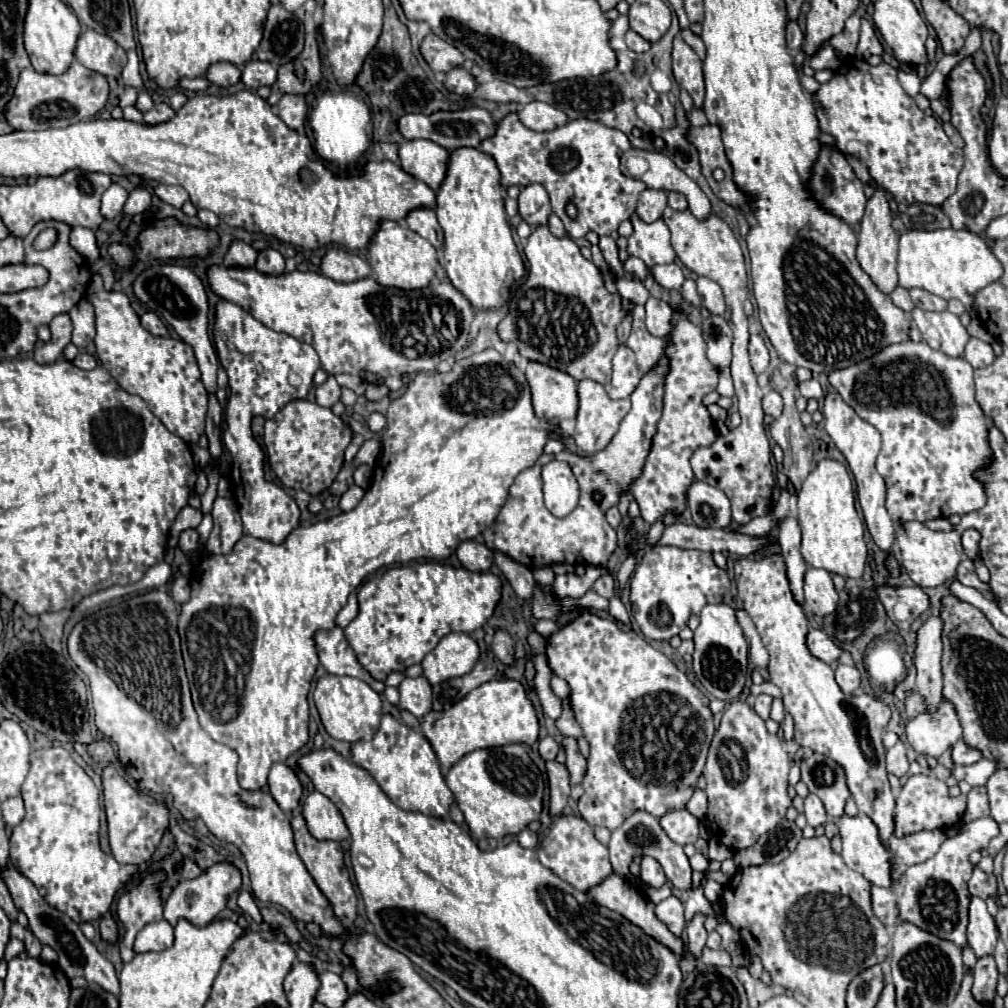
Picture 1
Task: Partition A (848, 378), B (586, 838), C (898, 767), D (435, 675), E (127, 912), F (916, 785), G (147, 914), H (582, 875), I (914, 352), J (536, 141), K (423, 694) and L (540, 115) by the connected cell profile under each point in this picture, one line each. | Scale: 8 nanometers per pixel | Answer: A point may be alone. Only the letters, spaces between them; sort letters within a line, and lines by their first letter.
A I
B H
C
D
E G
F
J
K
L

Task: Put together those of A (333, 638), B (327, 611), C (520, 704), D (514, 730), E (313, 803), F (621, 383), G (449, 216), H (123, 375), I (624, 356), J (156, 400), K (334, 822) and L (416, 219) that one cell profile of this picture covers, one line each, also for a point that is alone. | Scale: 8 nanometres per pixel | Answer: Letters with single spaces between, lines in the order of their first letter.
A
B
C D
E K
F I
G
H J
L

